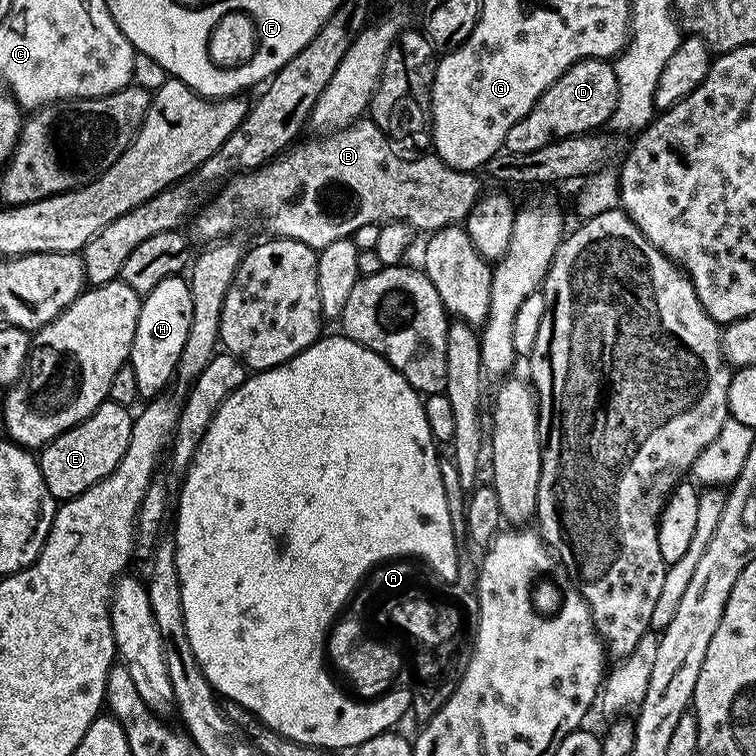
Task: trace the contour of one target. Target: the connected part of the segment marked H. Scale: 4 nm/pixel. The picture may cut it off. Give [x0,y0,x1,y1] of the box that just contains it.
[130,275,192,398]

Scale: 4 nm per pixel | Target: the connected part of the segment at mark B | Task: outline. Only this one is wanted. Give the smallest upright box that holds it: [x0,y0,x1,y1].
[196,118,482,250]

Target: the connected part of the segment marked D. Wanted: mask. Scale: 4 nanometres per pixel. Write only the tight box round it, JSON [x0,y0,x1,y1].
[504,60,618,154]

